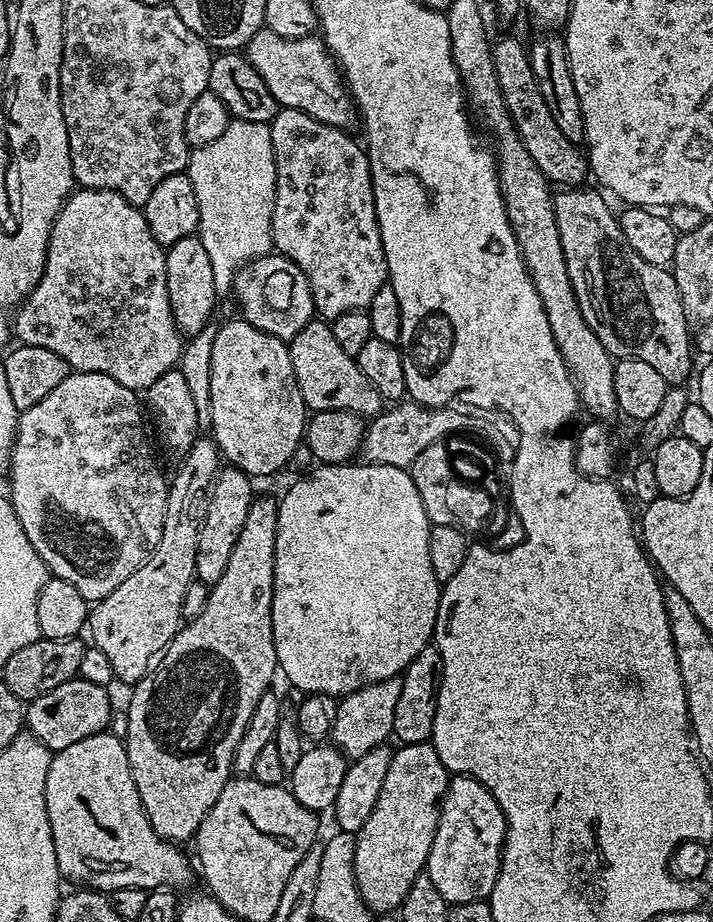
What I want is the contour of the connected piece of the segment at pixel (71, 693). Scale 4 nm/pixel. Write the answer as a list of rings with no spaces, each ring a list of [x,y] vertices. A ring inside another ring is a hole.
[[[79,678],[62,682],[54,690],[31,701],[26,708],[27,731],[36,736],[53,754],[66,750],[66,746],[74,746],[74,742],[82,742],[82,738],[90,738],[105,731],[112,723],[113,709],[107,688],[94,686],[94,682]]]

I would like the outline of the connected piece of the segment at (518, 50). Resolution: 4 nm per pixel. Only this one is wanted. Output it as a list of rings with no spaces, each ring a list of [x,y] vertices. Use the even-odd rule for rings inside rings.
[[[504,36],[500,41],[497,39],[492,45],[492,57],[494,74],[498,74],[498,86],[506,102],[506,110],[518,138],[522,138],[522,146],[526,146],[526,154],[534,158],[534,166],[538,166],[538,170],[542,170],[542,174],[553,185],[583,185],[587,181],[584,179],[589,179],[590,176],[588,157],[566,138],[566,134],[562,134],[562,130],[558,130],[554,118],[550,118],[550,110],[538,91],[538,82],[534,82],[534,70],[530,70],[525,41],[520,41],[516,36]]]

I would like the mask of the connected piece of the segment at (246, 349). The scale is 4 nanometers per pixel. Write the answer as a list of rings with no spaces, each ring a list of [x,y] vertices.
[[[228,320],[216,328],[214,350],[210,357],[210,429],[221,457],[231,467],[248,473],[249,477],[272,476],[287,465],[288,459],[306,436],[306,409],[304,399],[294,378],[287,343],[274,334],[258,330],[249,320]]]

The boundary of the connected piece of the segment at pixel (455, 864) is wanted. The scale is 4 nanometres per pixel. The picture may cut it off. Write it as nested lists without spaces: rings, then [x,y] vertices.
[[[453,775],[449,779],[444,801],[440,803],[440,821],[426,865],[430,882],[434,882],[434,887],[446,903],[451,906],[491,897],[494,882],[498,882],[507,829],[508,824],[494,794],[490,794],[482,782],[473,776]]]

